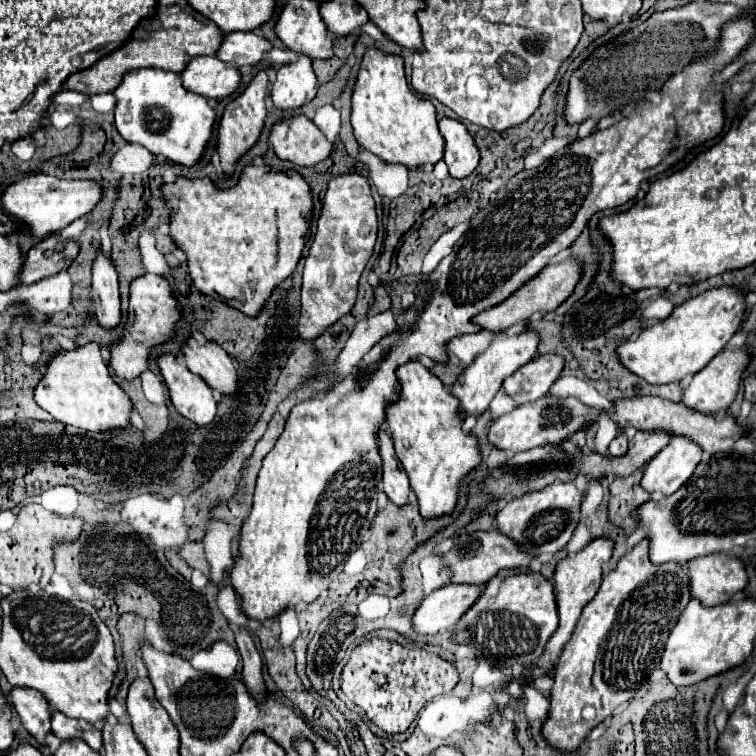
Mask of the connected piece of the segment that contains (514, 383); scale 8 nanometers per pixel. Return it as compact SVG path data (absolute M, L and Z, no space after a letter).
M557 353L539 355L521 369L517 369L511 377L507 377L503 389L515 399L517 405L537 401L559 379L563 367L565 359L561 355Z

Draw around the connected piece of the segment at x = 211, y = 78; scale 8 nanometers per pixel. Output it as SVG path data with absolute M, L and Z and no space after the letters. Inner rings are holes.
M217 57L191 59L191 63L183 71L181 79L189 91L195 91L209 99L229 97L241 85L239 69L219 61Z

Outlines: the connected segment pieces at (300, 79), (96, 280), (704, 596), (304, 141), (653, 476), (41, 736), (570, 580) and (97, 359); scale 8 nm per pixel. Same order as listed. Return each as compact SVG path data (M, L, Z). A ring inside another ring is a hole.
M299 55L299 61L283 65L277 71L277 79L271 89L271 101L283 111L299 109L315 97L317 89L319 85L311 67L311 59Z
M103 253L97 255L93 263L93 289L91 289L93 309L99 325L103 329L115 329L121 323L119 305L119 283L113 261Z
M711 553L693 559L689 563L689 577L693 597L701 599L707 607L727 603L749 581L745 563L729 553Z
M303 115L279 121L271 131L271 145L279 159L299 167L321 163L333 149L333 143L319 131L319 127Z
M683 435L671 437L669 445L647 463L641 485L655 495L671 495L693 475L701 455L703 449L691 439Z
M13 687L11 703L21 717L23 727L37 739L39 745L45 745L45 735L51 733L51 705L47 699L35 691L25 687Z
M597 537L589 545L585 545L581 551L577 551L573 555L567 555L565 559L561 559L557 563L557 569L555 569L555 593L557 593L557 605L559 605L559 619L561 619L561 623L559 623L559 629L549 639L547 651L543 653L543 657L529 671L525 671L525 677L541 677L541 675L545 675L547 671L553 669L557 657L561 655L563 645L571 639L571 633L573 633L573 629L577 625L577 619L579 619L583 607L589 603L589 599L595 597L595 593L597 593L597 589L601 585L603 565L611 559L613 545L615 545L613 539Z
M97 343L77 347L75 351L63 351L53 357L47 365L45 377L35 389L35 401L55 421L91 433L119 431L129 427L131 423L133 403L129 395L113 381Z

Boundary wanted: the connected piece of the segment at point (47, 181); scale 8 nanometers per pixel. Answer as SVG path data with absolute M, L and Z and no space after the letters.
M31 173L25 179L9 185L1 197L3 209L13 215L17 221L25 223L31 235L47 237L79 217L85 217L95 209L95 205L103 197L103 185L93 179L79 179L79 181L63 181L45 173Z

